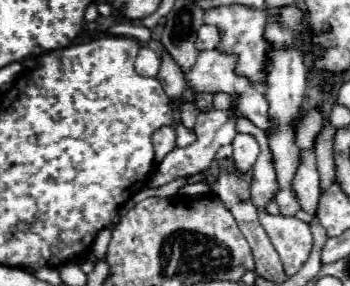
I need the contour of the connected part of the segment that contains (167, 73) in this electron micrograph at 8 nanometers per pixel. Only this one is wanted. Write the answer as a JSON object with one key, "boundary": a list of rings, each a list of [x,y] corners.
{"boundary":[[[162,54],[162,66],[158,72],[158,80],[164,86],[164,92],[168,94],[172,102],[182,100],[184,90],[186,90],[186,80],[184,80],[184,74],[180,74],[180,68],[176,66],[176,62],[168,58],[168,54]]]}

